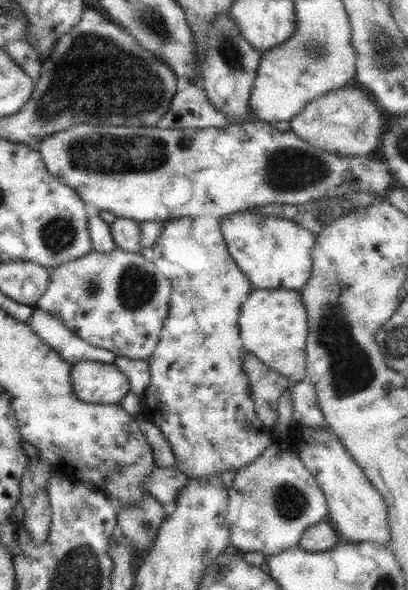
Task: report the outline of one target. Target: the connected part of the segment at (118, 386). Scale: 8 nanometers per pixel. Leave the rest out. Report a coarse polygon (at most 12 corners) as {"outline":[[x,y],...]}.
{"outline":[[78,361],[70,376],[84,403],[119,404],[130,391],[114,363]]}

